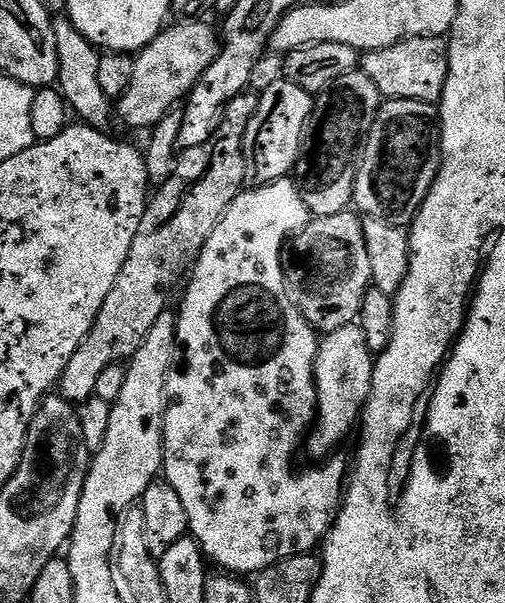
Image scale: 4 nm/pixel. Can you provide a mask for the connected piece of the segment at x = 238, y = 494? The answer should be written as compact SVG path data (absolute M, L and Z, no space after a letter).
M284 178L282 180L274 180L272 184L251 186L240 192L239 197L229 206L229 210L219 219L219 224L213 230L213 234L209 234L209 238L205 242L201 254L195 259L195 263L189 273L189 279L186 281L186 284L188 283L187 293L183 296L183 305L181 305L180 308L177 308L177 319L175 321L175 343L177 345L177 355L171 365L171 371L167 373L168 402L167 413L163 415L163 466L161 472L167 483L173 486L173 490L177 490L177 495L180 496L181 503L185 505L185 514L187 515L187 526L190 535L194 536L195 541L203 547L204 557L206 557L214 567L215 564L219 567L216 569L222 570L227 574L247 574L243 572L258 574L263 572L269 566L273 566L279 560L284 560L290 556L306 556L314 553L316 549L322 545L324 538L327 536L327 532L331 529L331 523L334 522L335 515L339 512L339 505L343 502L345 485L349 479L348 461L346 464L346 462L339 457L339 454L332 455L330 458L322 461L318 466L311 466L315 468L307 468L304 472L298 472L298 470L295 469L295 451L297 451L298 448L300 451L301 445L305 440L305 435L308 433L309 427L312 425L313 419L317 414L317 409L315 407L315 359L317 358L320 337L317 335L315 329L311 327L311 323L300 314L297 310L297 306L291 301L291 296L287 292L287 283L283 277L284 265L281 263L281 256L279 260L279 251L281 251L282 248L284 251L289 238L294 237L295 233L307 223L308 219L309 213L307 207L301 198L299 189L295 187L294 179Z

